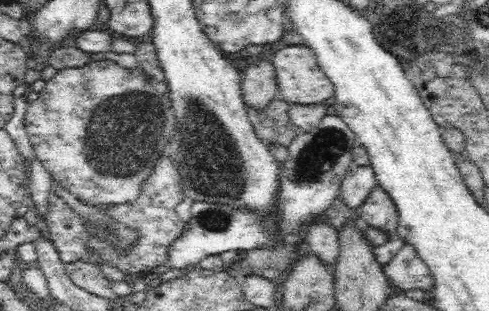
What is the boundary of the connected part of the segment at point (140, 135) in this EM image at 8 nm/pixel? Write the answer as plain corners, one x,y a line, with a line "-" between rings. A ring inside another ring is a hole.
100,60
90,62
85,66
58,69
58,73
52,79
46,81
46,86
39,93
38,98
34,102
28,102
24,127
26,127
29,141
36,153
36,159
50,172
54,182
58,182
62,188
66,188
78,199
88,204
114,205
131,203
141,196
142,188
144,188
148,176
151,175
152,169
169,146
177,122
169,95
158,90
141,68
126,69
116,62
-
118,150
122,152
122,158
118,158
118,154
116,154

